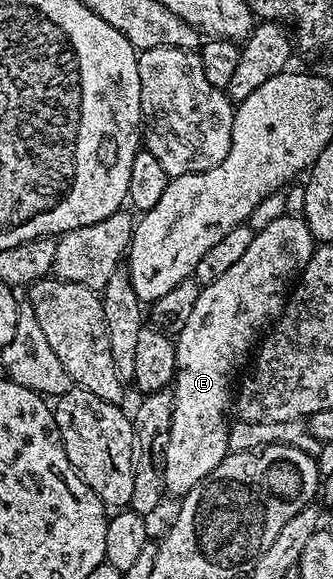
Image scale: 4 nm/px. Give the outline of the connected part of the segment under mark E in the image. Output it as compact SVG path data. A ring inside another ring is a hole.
M286 216L273 220L271 224L267 224L267 228L254 233L251 248L247 248L247 253L225 275L219 276L219 280L215 280L210 286L202 286L201 295L199 300L195 300L195 309L192 310L187 325L184 326L183 332L175 336L177 376L171 390L173 420L163 442L163 447L165 446L163 477L166 491L170 495L188 494L194 486L198 486L203 479L208 478L216 466L225 459L225 455L230 453L231 418L228 418L225 413L228 410L230 413L231 410L231 391L234 389L235 379L242 373L241 365L245 361L245 365L250 361L251 351L258 345L259 339L285 311L287 295L292 291L297 279L301 277L305 265L311 260L314 249L315 239L304 217Z

